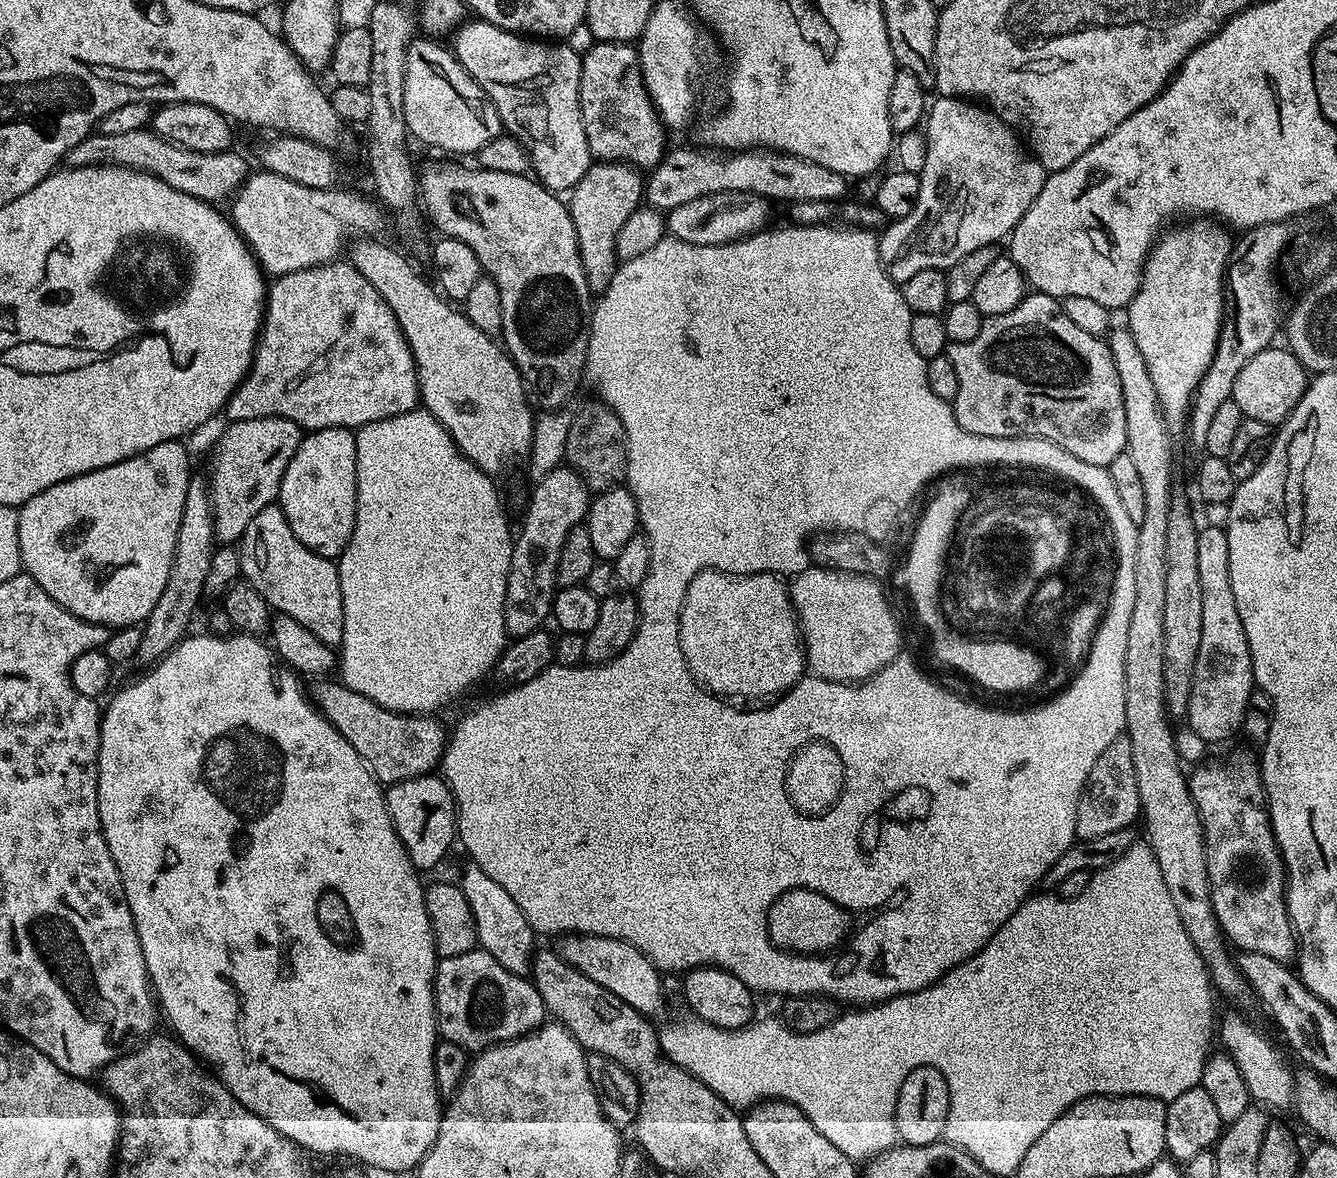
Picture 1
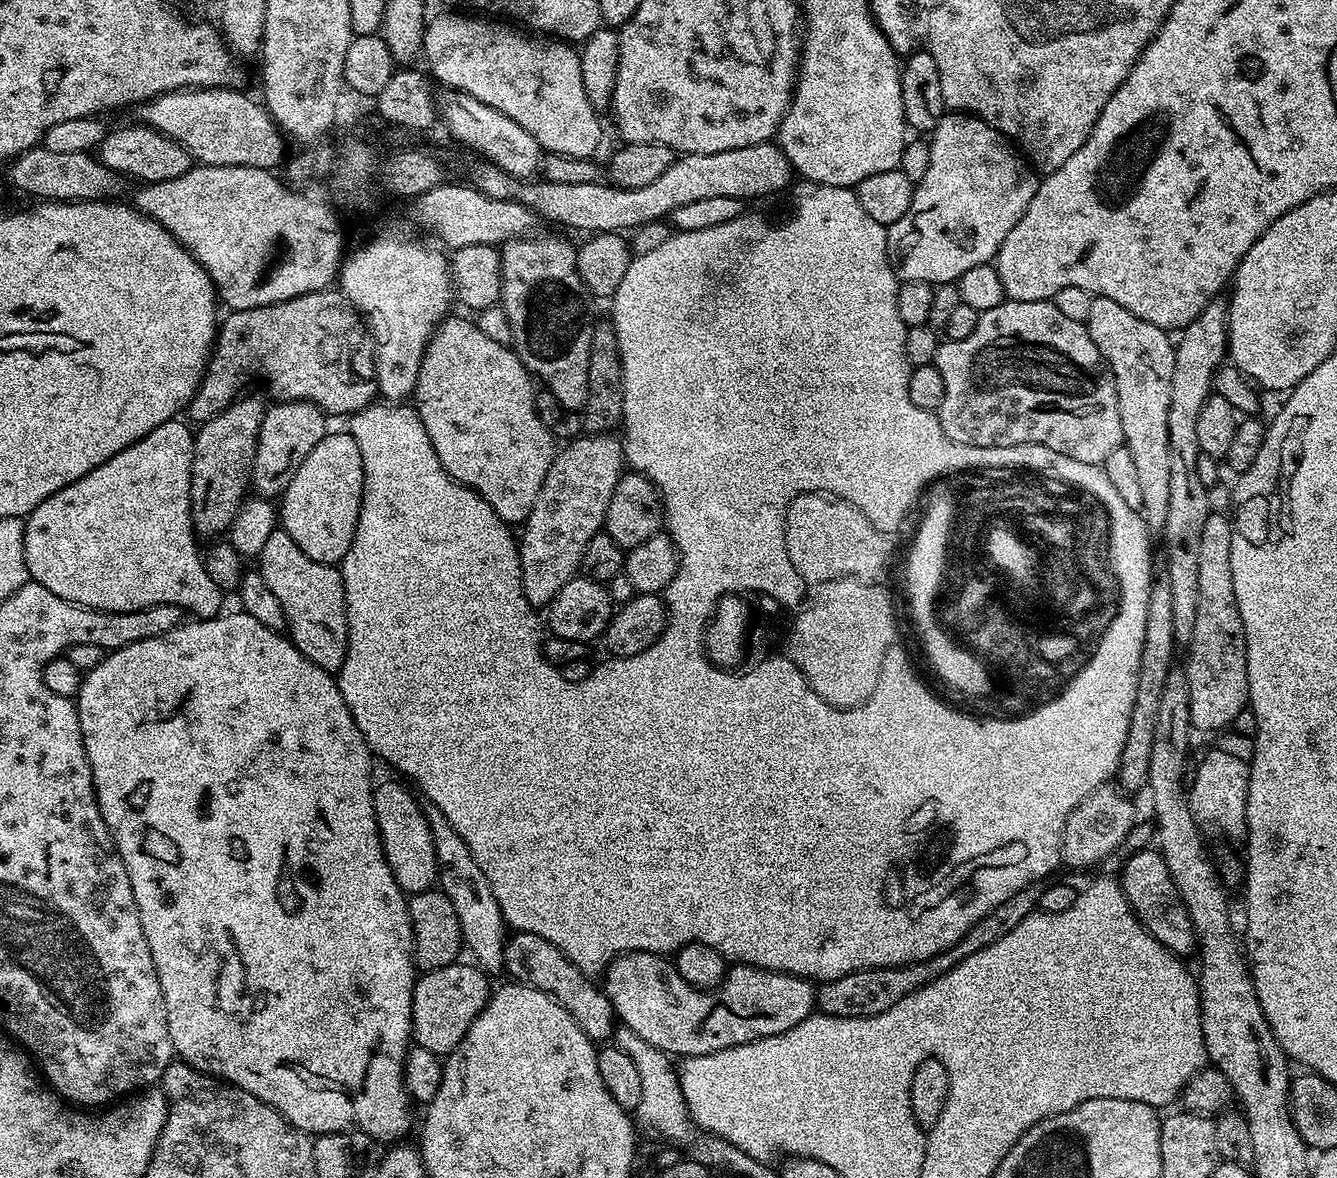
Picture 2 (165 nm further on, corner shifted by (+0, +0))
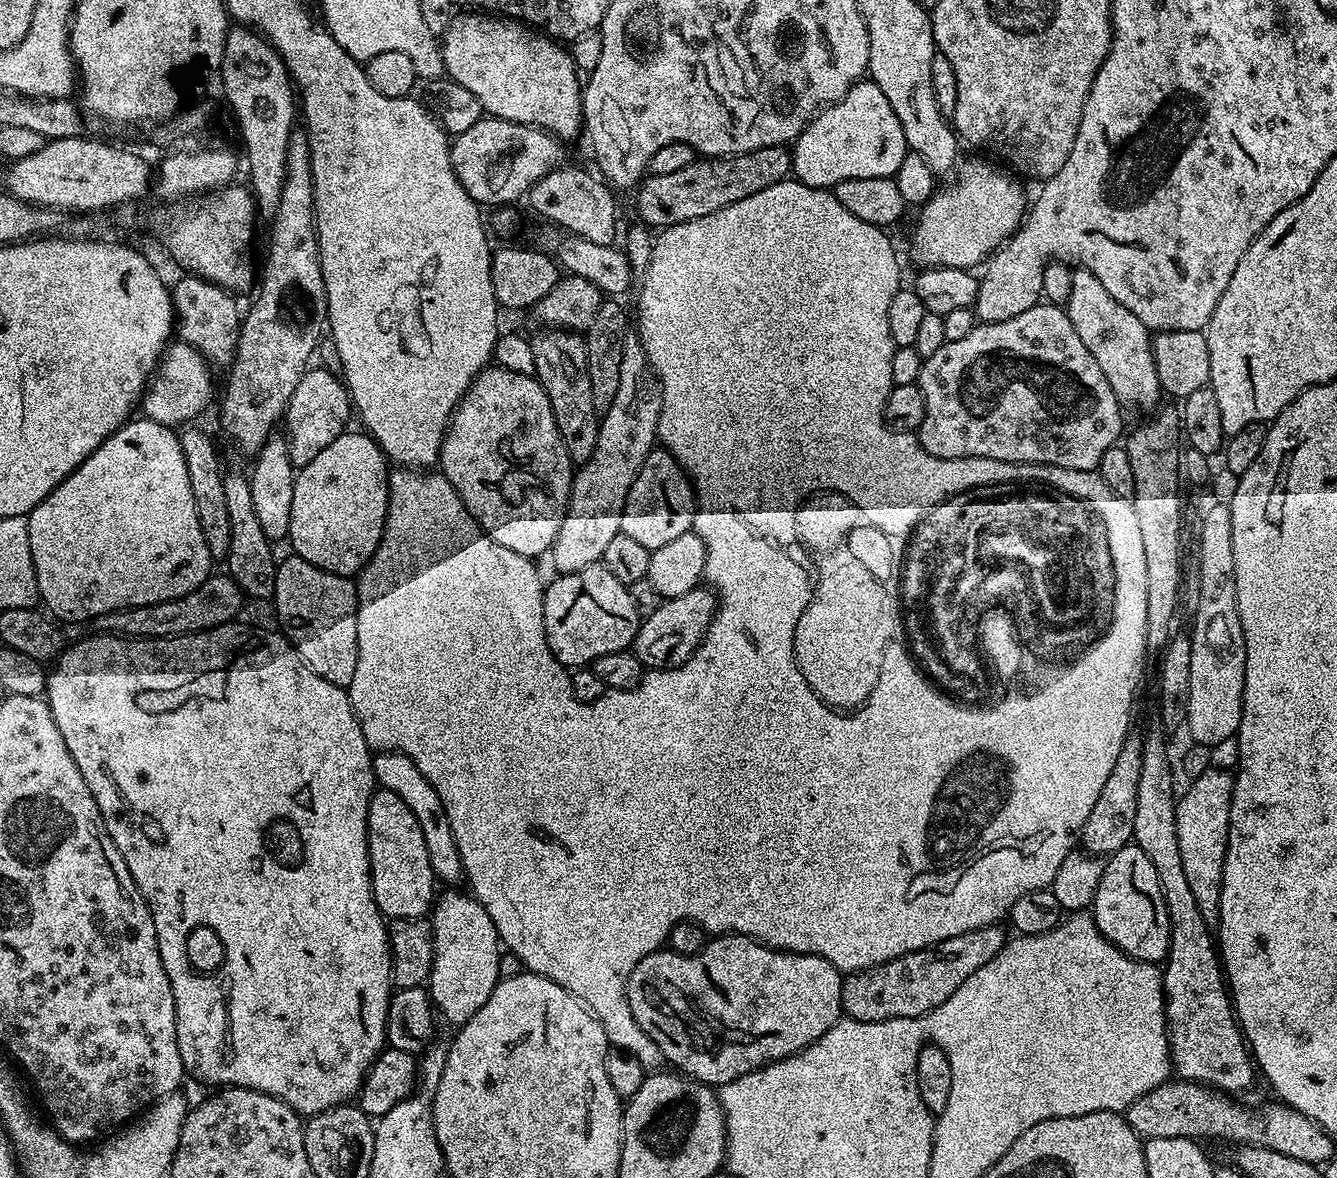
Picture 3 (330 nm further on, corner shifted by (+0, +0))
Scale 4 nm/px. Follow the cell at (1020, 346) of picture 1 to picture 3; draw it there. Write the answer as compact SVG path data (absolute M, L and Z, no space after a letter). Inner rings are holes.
M1038 302L1023 314L1014 318L1006 318L1006 322L986 324L977 323L975 328L966 334L966 338L945 340L942 347L934 350L920 365L919 386L926 402L926 414L922 418L922 426L918 429L918 443L924 451L937 456L940 460L1001 460L1007 464L1051 464L1054 468L1069 468L1079 472L1090 472L1099 469L1102 454L1117 443L1116 440L1125 431L1124 420L1120 417L1122 405L1116 399L1114 390L1110 390L1110 382L1106 382L1106 374L1094 362L1094 354L1086 350L1082 338L1070 326L1070 318L1063 307L1047 302Z

